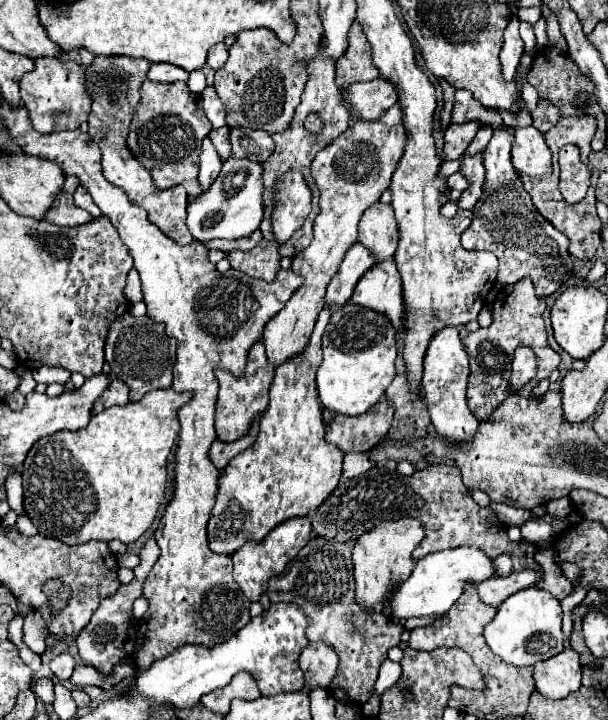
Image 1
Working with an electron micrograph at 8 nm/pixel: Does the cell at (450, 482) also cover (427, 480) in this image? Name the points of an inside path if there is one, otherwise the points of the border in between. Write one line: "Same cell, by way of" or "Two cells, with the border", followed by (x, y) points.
Same cell, by way of (438, 475)

